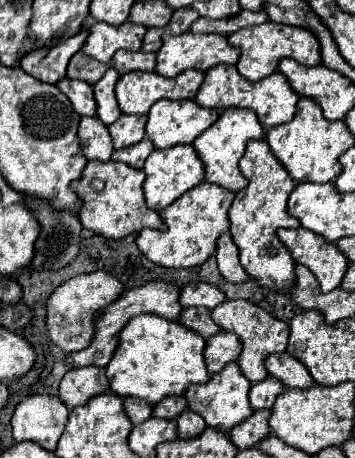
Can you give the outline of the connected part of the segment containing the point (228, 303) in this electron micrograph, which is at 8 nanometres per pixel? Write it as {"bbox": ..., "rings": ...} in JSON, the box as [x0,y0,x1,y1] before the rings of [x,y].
{"bbox":[212,300,290,382],"rings":[[[224,300],[222,304],[218,304],[212,312],[212,320],[228,332],[234,332],[240,342],[242,342],[242,352],[238,356],[238,366],[244,372],[244,376],[250,382],[260,382],[268,376],[266,368],[264,368],[264,358],[272,352],[284,352],[286,344],[288,344],[288,334],[290,328],[286,322],[274,318],[272,314],[268,314],[266,310],[262,310],[260,306],[252,304],[250,300]]]}

